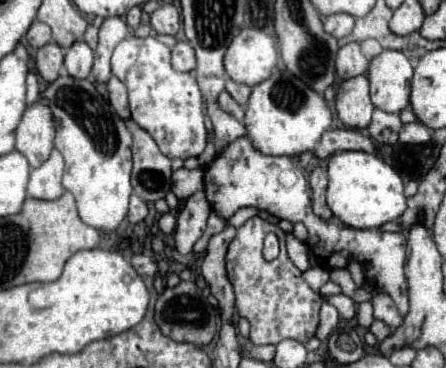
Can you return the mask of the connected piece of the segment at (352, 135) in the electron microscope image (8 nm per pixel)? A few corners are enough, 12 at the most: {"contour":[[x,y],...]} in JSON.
{"contour":[[352,128],[326,130],[318,158],[342,150],[374,152],[374,142]]}

